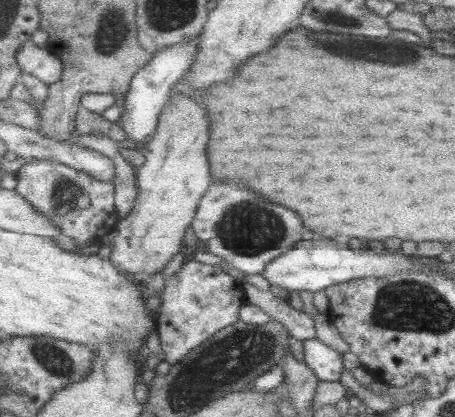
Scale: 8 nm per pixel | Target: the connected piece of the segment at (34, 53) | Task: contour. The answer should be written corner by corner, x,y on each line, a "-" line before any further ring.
34,41
24,43
18,53
18,68
52,85
62,79
64,61
49,51
42,49

